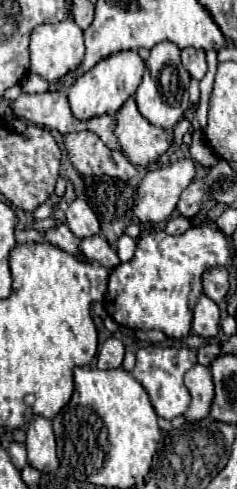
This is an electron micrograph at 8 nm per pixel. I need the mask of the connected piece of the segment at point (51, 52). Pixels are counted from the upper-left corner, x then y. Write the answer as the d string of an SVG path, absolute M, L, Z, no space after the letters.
M67 17L61 23L53 25L39 25L33 29L31 43L29 43L29 55L31 55L31 67L29 71L45 77L47 81L57 81L71 69L75 69L85 53L85 43L83 43L83 31L75 25L71 17Z

